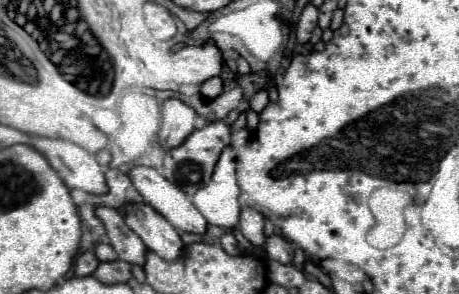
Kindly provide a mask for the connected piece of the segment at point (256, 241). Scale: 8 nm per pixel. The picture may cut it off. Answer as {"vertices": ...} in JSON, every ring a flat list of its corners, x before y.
{"vertices":[[243,210,239,218,239,230,243,236,253,244,253,246,263,246,265,244,265,234,263,234,263,216,253,210]]}

